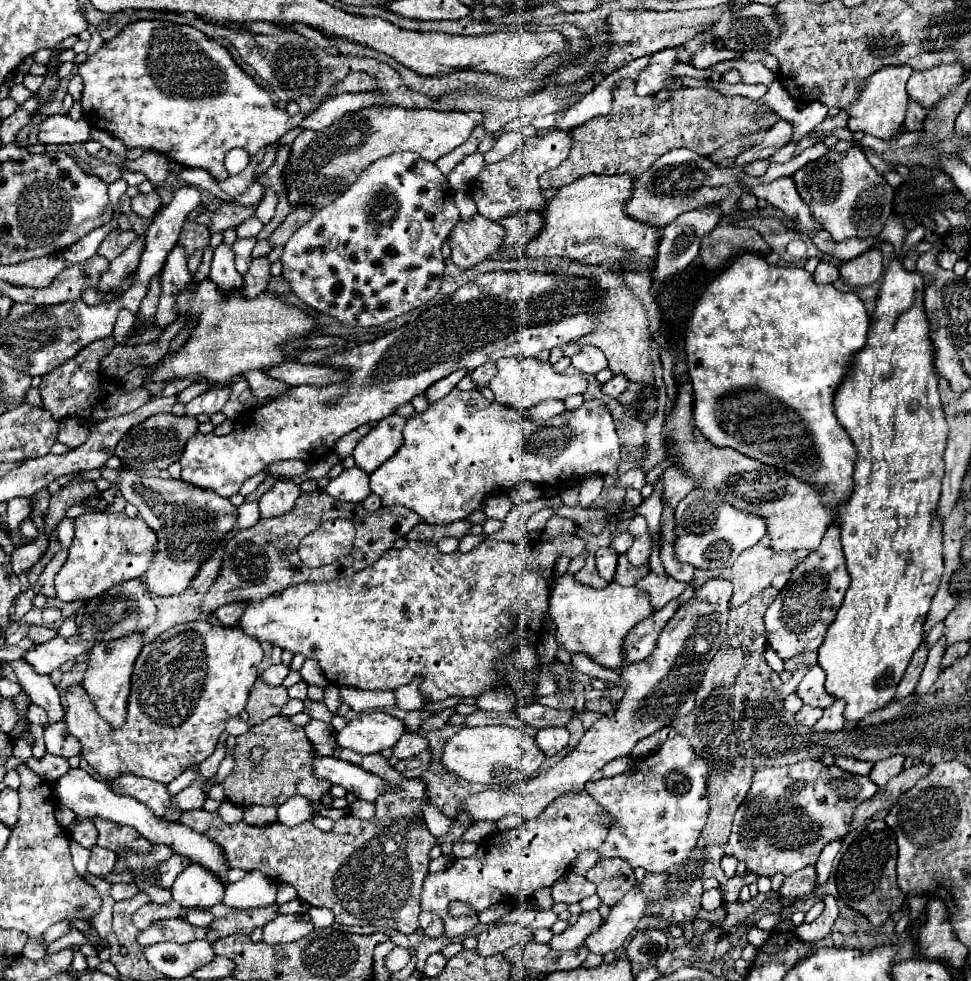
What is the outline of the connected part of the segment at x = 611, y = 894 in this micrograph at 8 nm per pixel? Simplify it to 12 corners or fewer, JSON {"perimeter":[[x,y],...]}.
{"perimeter":[[600,858],[586,872],[608,906],[636,886],[632,866]]}

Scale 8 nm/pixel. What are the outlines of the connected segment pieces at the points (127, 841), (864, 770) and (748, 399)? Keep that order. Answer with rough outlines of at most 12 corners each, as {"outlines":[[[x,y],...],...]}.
{"outlines":[[[94,820],[98,846],[126,854],[152,846],[126,824]],[[836,756],[836,766],[846,772],[868,776],[874,764]],[[744,252],[684,328],[694,422],[836,508],[870,316]]]}

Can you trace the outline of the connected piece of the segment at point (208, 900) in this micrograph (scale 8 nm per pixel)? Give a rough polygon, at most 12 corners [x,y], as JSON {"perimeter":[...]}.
{"perimeter":[[188,864],[170,892],[182,906],[214,906],[224,884]]}

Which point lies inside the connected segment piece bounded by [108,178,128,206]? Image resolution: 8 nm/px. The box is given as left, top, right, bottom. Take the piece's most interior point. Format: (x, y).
(117, 188)

